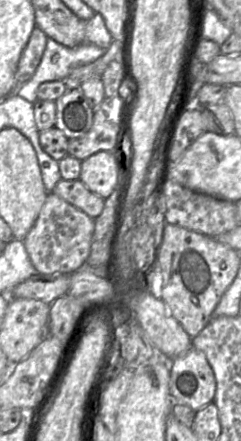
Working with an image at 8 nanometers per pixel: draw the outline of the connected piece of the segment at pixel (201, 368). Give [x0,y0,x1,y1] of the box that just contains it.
[170,347,215,412]

